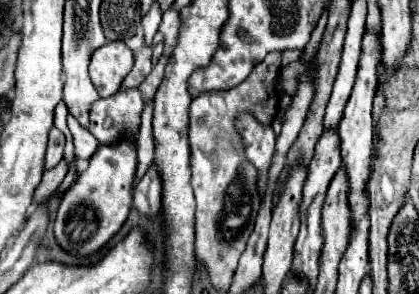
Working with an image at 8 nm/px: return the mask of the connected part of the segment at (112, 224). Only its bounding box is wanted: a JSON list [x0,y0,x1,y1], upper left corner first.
[55,145,137,257]

